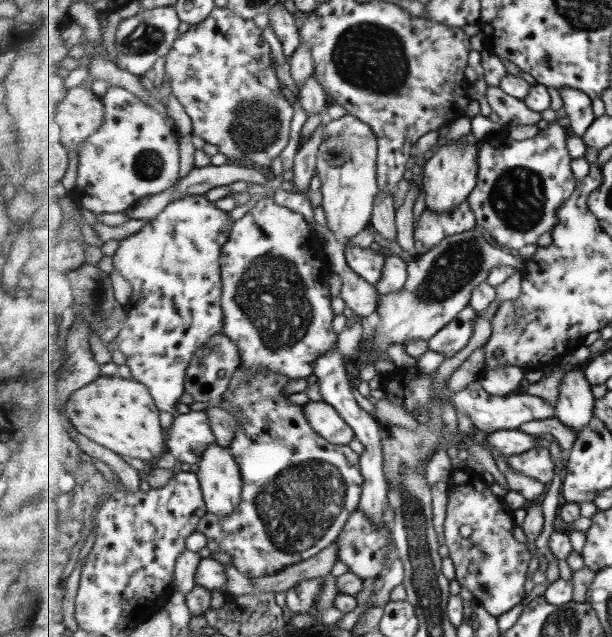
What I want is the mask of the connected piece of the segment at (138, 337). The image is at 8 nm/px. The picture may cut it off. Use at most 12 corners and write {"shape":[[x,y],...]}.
{"shape":[[176,199],[121,240],[114,341],[176,417],[194,353],[225,335],[235,221]]}

